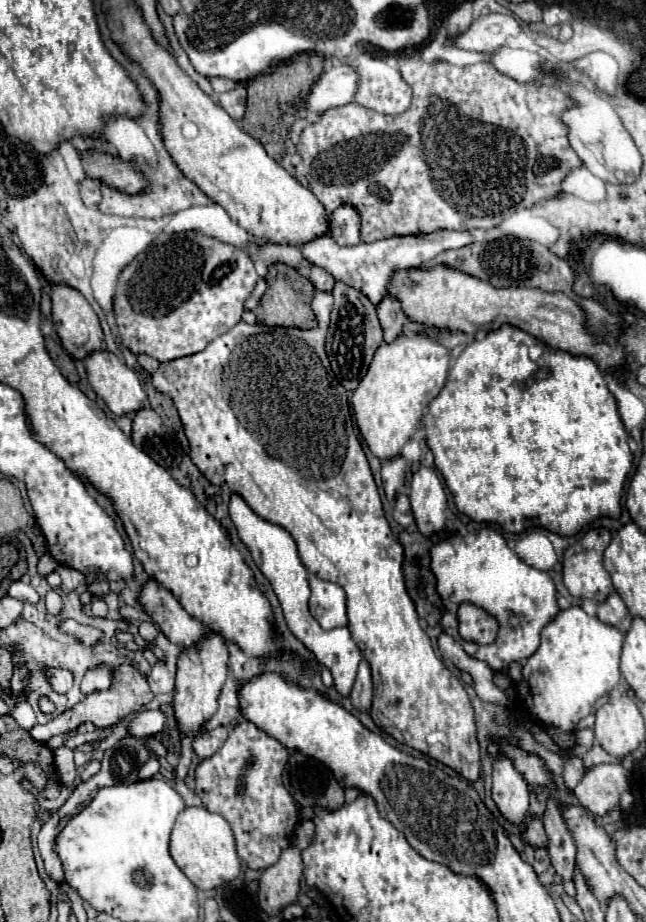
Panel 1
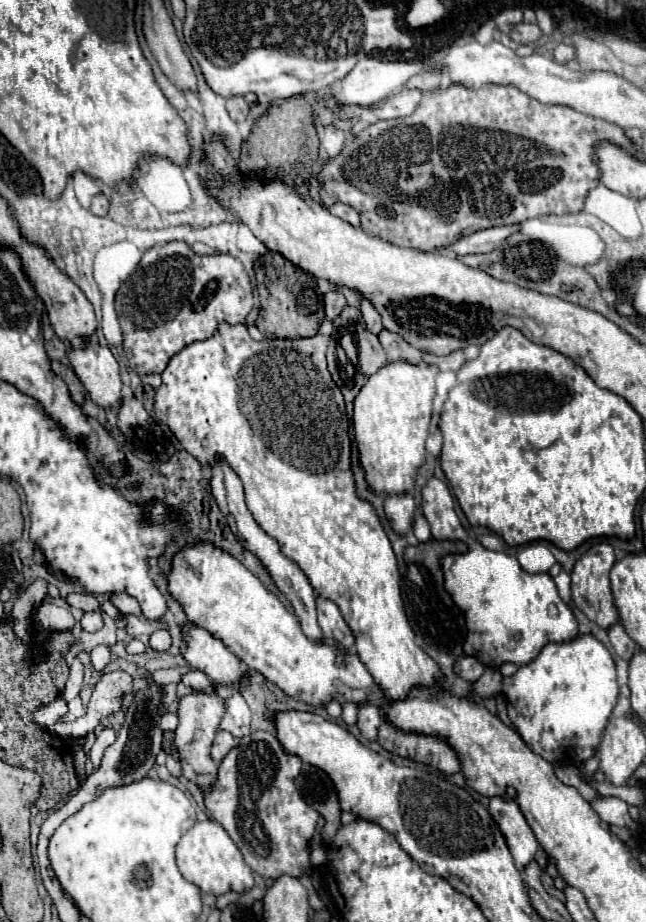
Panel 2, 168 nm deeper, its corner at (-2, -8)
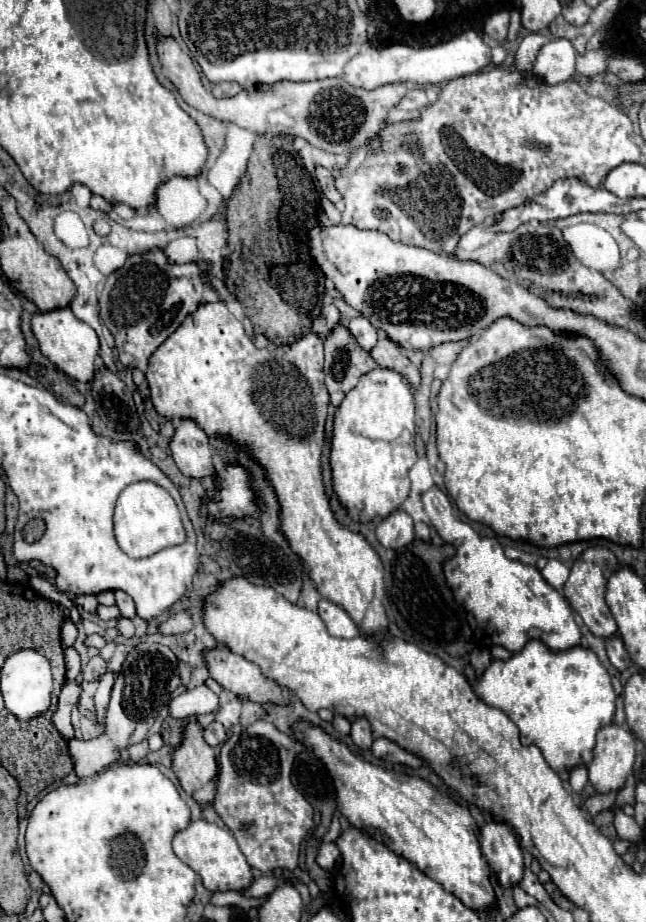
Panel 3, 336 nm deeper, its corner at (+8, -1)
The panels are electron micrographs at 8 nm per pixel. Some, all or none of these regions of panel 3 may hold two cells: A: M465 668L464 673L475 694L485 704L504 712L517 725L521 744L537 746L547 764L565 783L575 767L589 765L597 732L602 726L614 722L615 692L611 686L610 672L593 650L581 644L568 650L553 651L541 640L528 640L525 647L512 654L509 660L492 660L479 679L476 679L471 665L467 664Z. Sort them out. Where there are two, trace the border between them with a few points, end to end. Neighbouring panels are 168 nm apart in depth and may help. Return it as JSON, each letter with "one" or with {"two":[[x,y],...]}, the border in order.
{"A":"one"}

